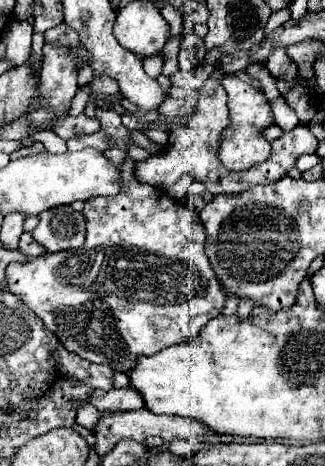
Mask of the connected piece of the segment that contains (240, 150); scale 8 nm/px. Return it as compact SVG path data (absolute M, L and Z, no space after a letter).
M225 76L223 88L229 94L229 126L221 134L221 146L219 146L219 160L229 172L245 172L255 164L261 164L271 154L271 142L263 136L263 130L273 124L273 112L269 106L269 100L263 92L253 88L249 82L237 78L237 76Z

